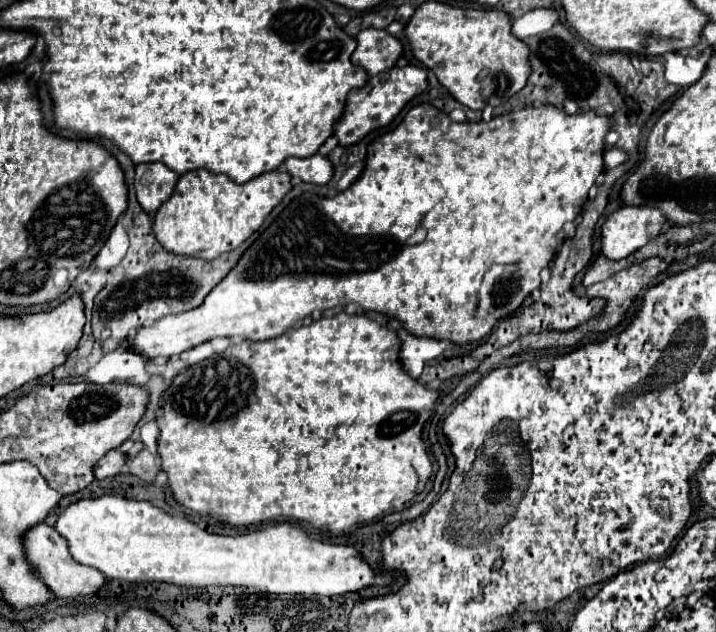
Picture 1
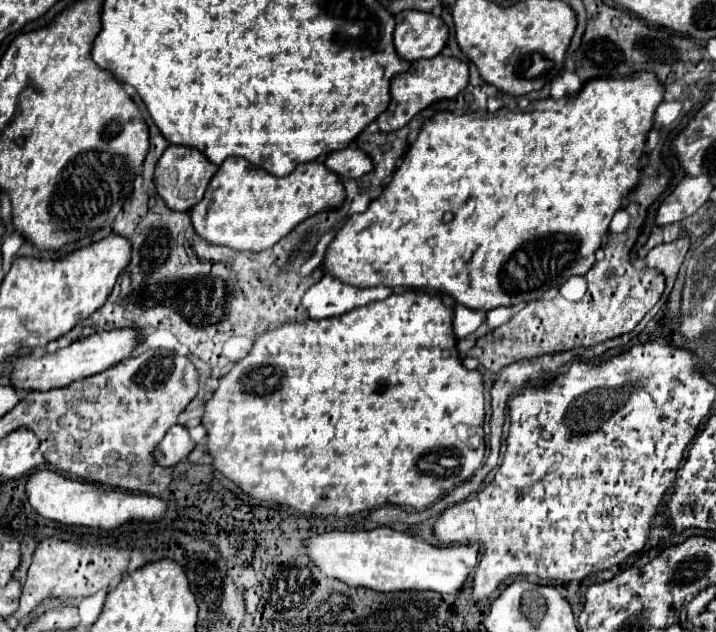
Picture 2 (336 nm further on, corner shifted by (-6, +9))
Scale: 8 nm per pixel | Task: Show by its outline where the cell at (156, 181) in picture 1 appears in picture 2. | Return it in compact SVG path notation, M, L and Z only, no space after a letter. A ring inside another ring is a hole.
M169 145L157 163L157 179L155 179L157 193L163 197L163 201L167 201L171 209L187 213L203 199L205 189L209 187L215 173L217 173L217 165L207 161L207 157L201 151L183 145ZM165 173L171 173L171 177L165 179Z

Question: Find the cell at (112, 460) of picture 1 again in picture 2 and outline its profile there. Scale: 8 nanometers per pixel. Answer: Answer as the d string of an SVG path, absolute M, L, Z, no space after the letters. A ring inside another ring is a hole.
M175 425L159 443L159 463L163 467L173 467L179 461L187 459L187 455L195 449L195 441L189 437L187 427Z

